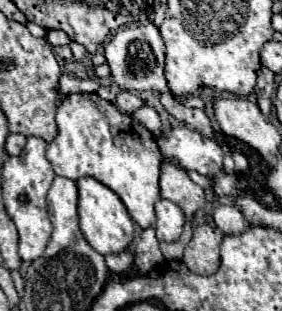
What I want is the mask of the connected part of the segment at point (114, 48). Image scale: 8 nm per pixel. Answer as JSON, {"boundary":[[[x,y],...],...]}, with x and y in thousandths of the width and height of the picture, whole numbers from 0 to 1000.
{"boundary":[[[546,77],[489,84],[489,90],[433,90],[418,96],[397,129],[376,141],[376,199],[390,206],[404,270],[355,277],[340,296],[355,315],[397,328],[426,289],[546,289],[546,296],[596,296],[589,251],[582,251],[582,135],[567,103]]]}

